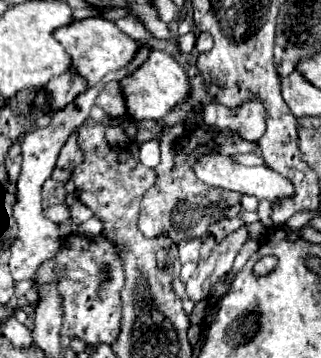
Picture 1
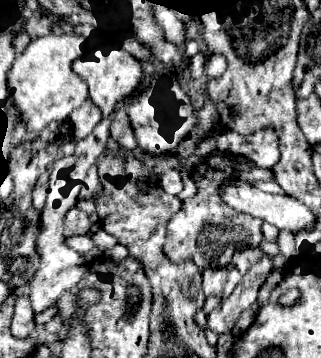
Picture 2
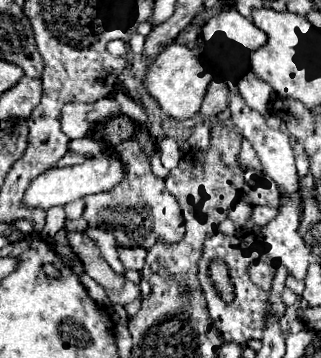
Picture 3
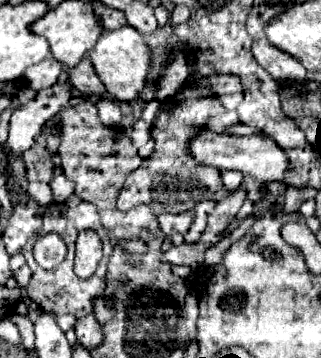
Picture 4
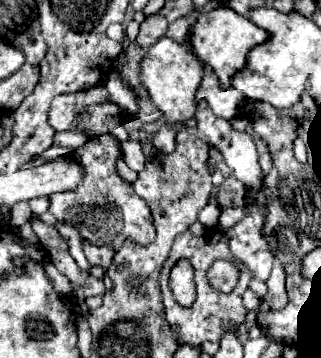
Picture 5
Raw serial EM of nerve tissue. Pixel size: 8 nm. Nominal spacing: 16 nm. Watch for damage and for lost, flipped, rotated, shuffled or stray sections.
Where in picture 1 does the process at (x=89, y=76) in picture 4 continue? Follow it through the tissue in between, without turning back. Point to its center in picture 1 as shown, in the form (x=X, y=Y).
(x=110, y=100)

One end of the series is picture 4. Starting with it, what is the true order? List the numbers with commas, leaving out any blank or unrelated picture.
4, 5, 3, 2, 1

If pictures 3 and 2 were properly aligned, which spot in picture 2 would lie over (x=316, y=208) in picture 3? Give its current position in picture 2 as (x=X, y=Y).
(x=22, y=242)

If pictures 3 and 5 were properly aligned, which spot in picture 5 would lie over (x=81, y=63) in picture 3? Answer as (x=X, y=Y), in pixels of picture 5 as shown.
(x=81, y=49)

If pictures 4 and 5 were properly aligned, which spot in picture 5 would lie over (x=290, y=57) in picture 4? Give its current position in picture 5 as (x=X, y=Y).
(x=0, y=85)

